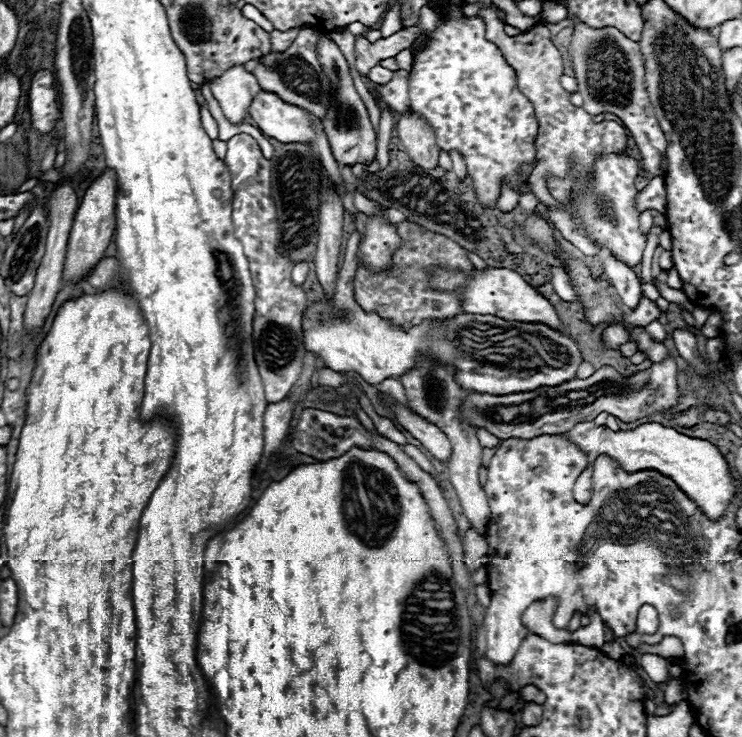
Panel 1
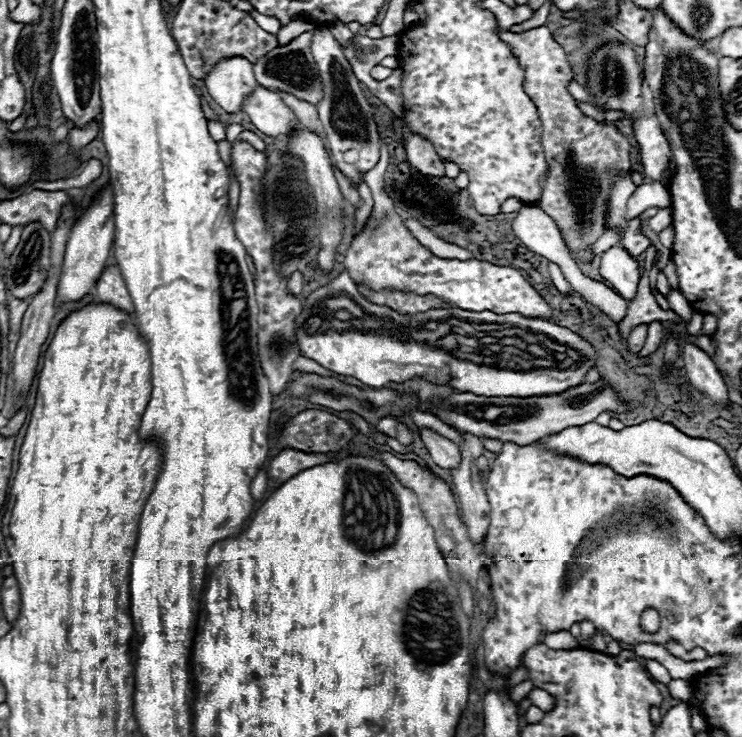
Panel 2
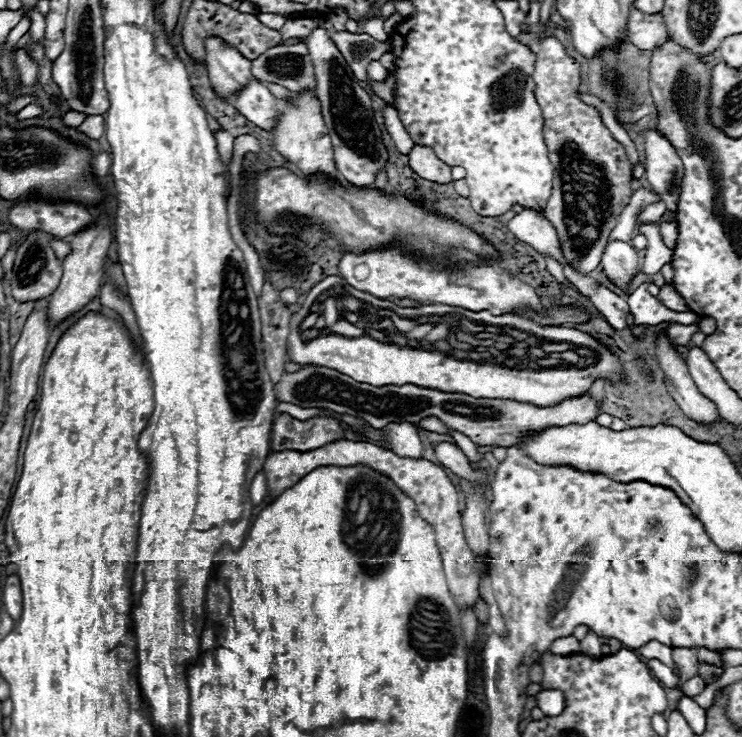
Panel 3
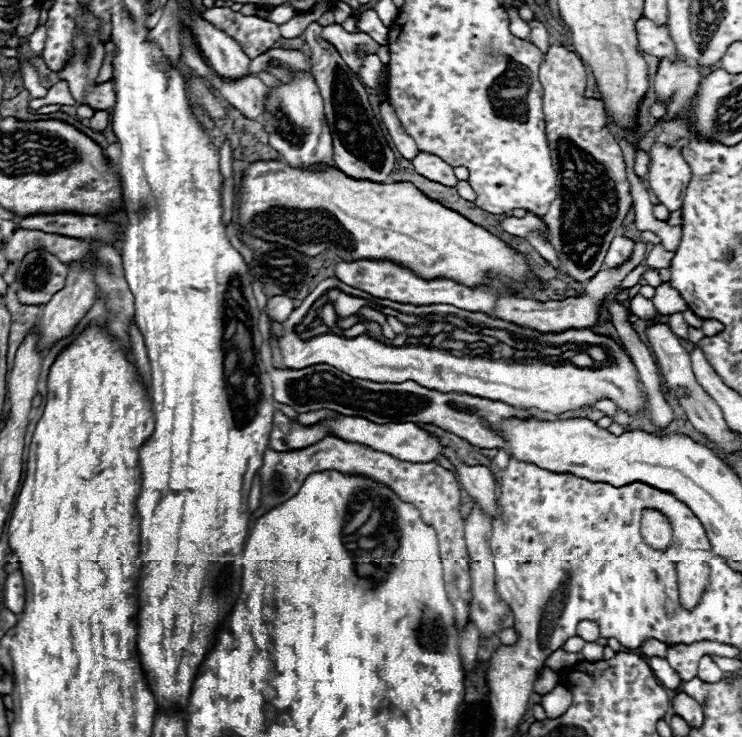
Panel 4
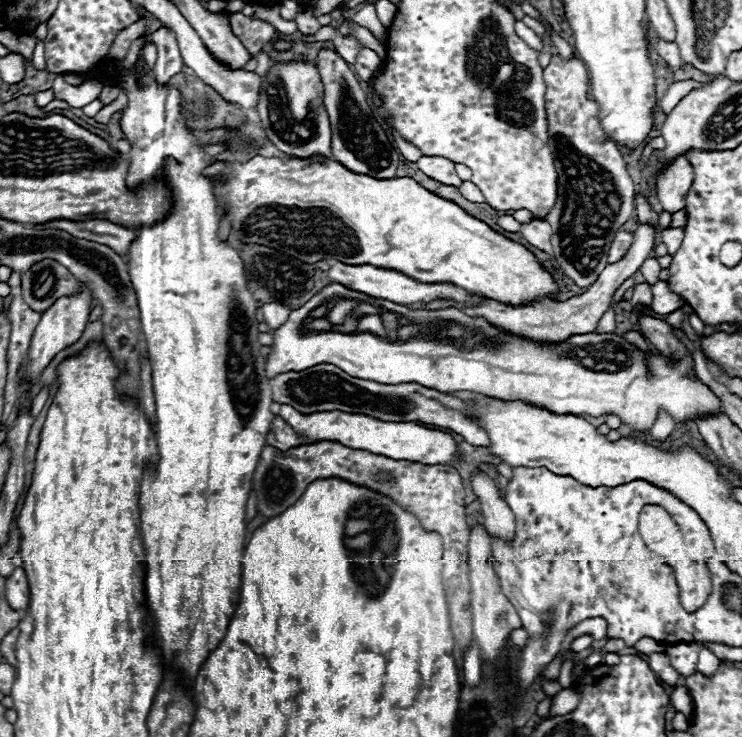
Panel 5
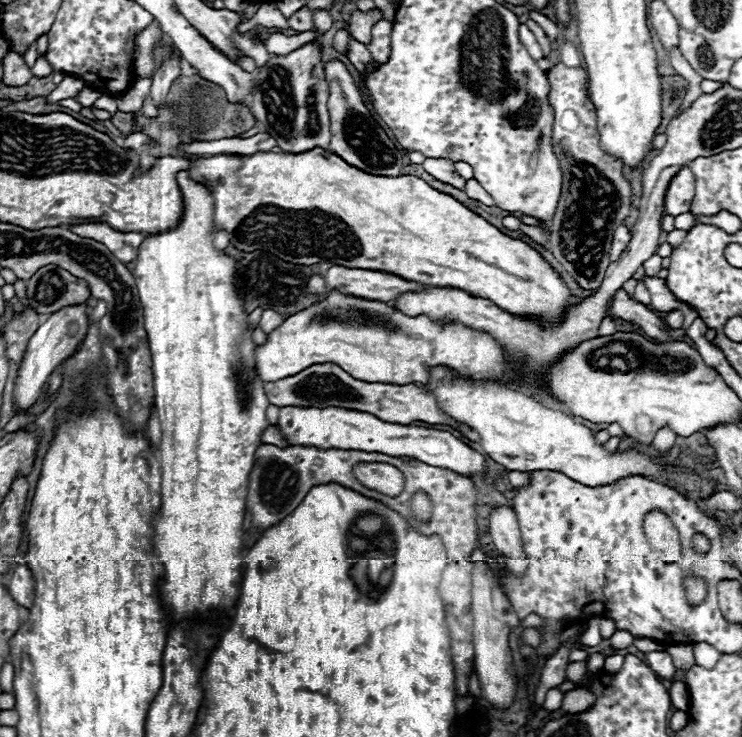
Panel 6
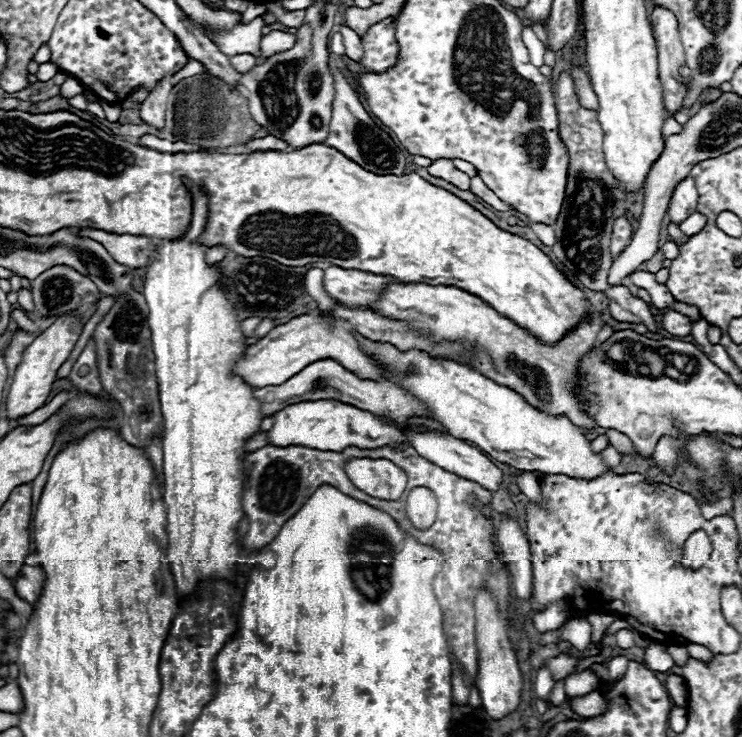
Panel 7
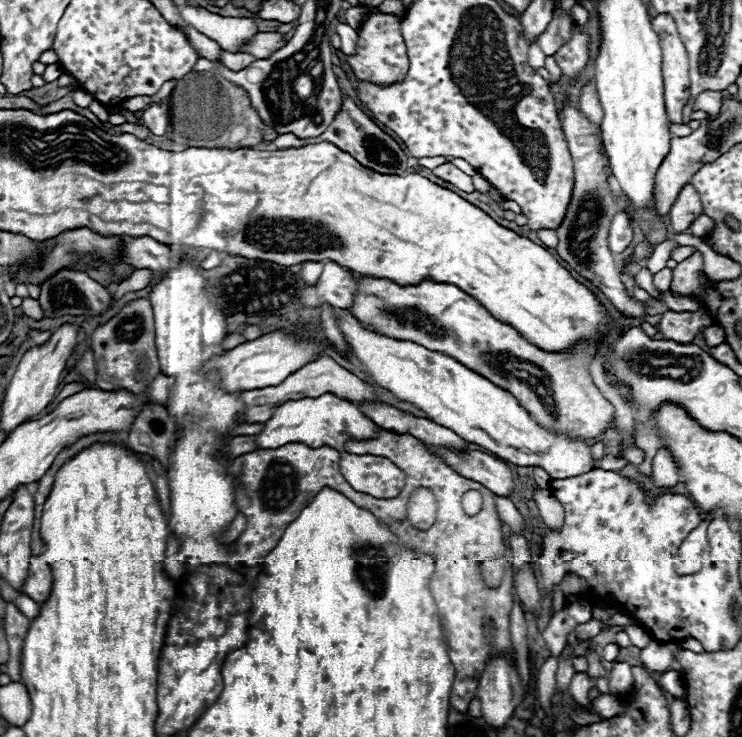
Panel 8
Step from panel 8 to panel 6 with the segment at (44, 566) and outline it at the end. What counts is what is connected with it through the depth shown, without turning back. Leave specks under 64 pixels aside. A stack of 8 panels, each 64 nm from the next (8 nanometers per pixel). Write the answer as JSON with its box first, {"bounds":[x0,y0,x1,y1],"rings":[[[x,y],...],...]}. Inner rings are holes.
{"bounds":[8,566,34,608],"rings":[[[18,566],[12,574],[12,580],[8,584],[10,596],[24,608],[32,606],[34,600],[34,576],[28,566]]]}

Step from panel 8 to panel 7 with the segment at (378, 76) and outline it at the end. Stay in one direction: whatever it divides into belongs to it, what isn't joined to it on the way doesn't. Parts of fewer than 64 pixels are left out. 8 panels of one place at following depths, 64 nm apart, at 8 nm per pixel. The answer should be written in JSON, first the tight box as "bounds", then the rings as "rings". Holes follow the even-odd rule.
{"bounds":[360,18,400,74],"rings":[[[394,18],[372,24],[362,36],[362,48],[364,56],[360,58],[360,64],[364,66],[364,72],[380,74],[392,68],[400,54]]]}

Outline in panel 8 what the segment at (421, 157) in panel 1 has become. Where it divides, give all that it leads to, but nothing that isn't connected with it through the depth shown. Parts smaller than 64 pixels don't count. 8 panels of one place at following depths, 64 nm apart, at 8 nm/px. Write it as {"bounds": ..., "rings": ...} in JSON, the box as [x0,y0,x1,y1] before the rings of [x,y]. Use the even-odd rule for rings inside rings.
{"bounds":[432,164,474,192],"rings":[[[442,164],[442,166],[438,166],[438,168],[434,168],[432,170],[436,176],[440,176],[442,180],[446,180],[446,182],[450,182],[450,184],[454,184],[456,188],[460,188],[460,190],[464,190],[464,192],[474,192],[474,184],[472,184],[472,178],[468,176],[468,174],[464,174],[462,170],[458,170],[454,164]]]}

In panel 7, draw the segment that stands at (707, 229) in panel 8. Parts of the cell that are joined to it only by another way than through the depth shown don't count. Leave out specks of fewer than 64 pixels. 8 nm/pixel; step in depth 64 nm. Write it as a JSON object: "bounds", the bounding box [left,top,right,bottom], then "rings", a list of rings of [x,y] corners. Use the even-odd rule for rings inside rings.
{"bounds":[680,212,708,236],"rings":[[[696,212],[696,214],[692,214],[688,220],[684,220],[684,224],[680,224],[680,230],[682,230],[684,234],[692,236],[692,234],[698,234],[698,232],[706,226],[706,222],[708,222],[708,218],[706,218],[704,214]]]}

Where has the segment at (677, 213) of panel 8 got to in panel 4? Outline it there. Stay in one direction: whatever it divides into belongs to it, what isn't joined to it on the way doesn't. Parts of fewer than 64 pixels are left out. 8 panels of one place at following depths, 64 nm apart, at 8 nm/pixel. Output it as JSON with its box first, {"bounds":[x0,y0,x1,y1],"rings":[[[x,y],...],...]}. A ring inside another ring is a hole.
{"bounds":[648,142,692,212],"rings":[[[656,142],[650,150],[650,170],[648,184],[654,190],[660,204],[670,212],[682,208],[682,196],[692,178],[690,166],[682,158],[678,148],[668,148],[662,142]]]}

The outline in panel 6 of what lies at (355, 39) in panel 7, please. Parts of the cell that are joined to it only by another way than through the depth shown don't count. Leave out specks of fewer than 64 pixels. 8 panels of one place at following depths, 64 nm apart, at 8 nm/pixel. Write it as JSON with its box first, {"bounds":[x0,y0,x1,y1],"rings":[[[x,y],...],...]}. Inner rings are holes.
{"bounds":[348,34,370,72],"rings":[[[350,34],[348,40],[348,60],[356,66],[356,70],[366,72],[366,66],[370,64],[370,52],[366,50],[366,46],[358,40],[354,40],[354,36]]]}

